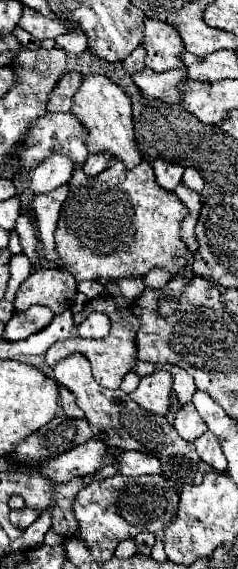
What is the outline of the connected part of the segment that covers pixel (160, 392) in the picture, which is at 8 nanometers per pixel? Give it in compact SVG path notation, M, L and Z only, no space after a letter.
M166 371L142 377L136 391L130 393L130 399L134 399L142 409L152 411L156 415L168 413L170 397L172 397L172 377Z

